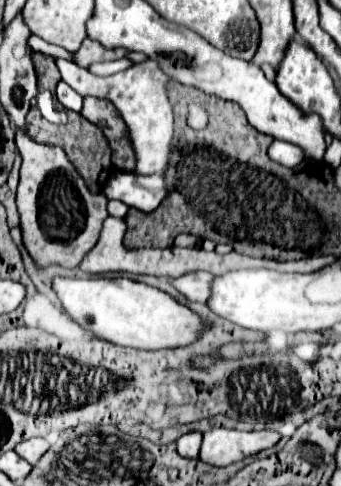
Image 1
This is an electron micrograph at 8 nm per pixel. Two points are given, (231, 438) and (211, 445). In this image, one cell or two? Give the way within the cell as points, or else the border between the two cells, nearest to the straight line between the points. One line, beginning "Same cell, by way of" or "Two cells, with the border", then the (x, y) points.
Same cell, by way of (221, 445)

